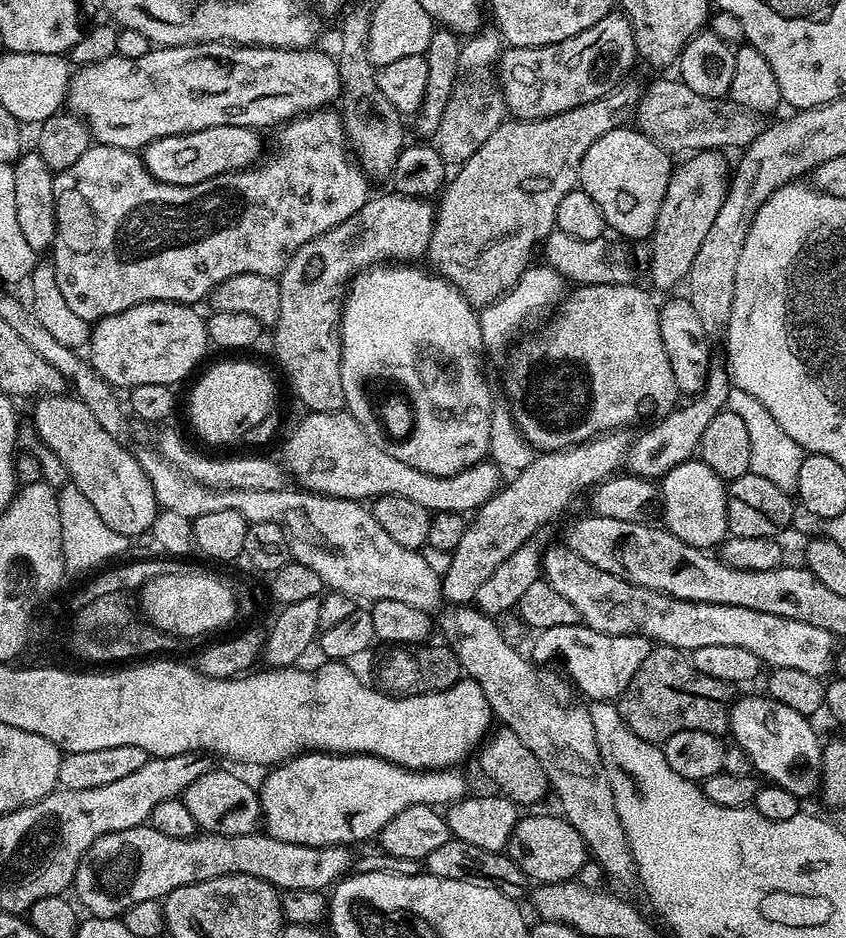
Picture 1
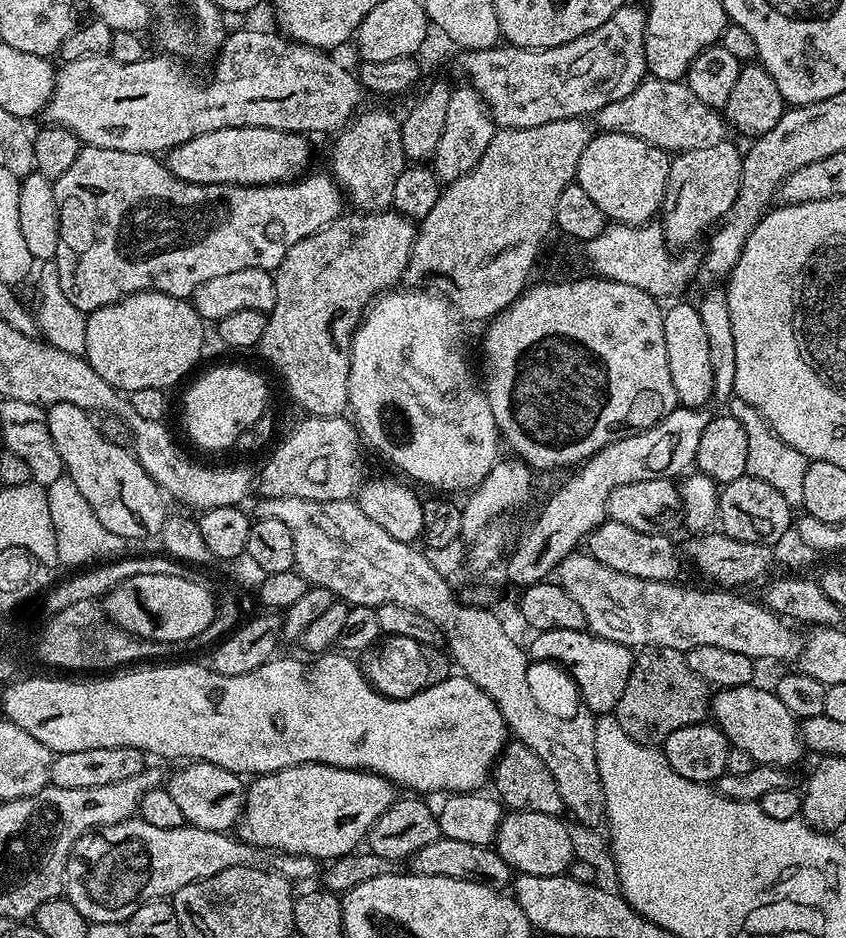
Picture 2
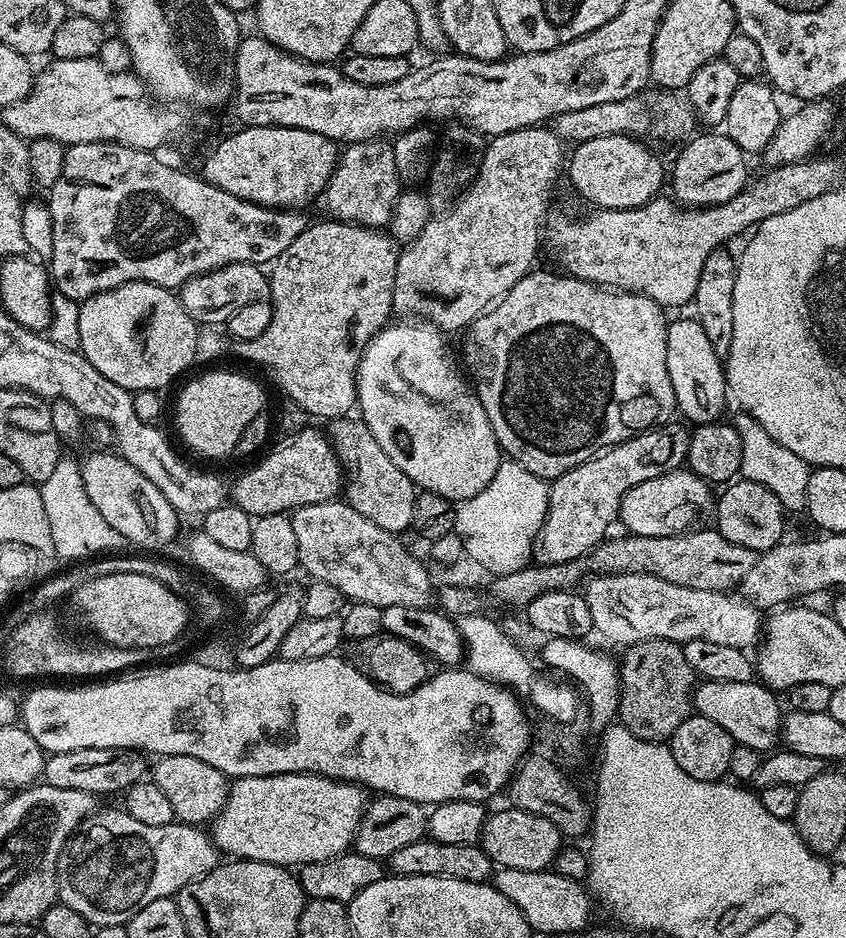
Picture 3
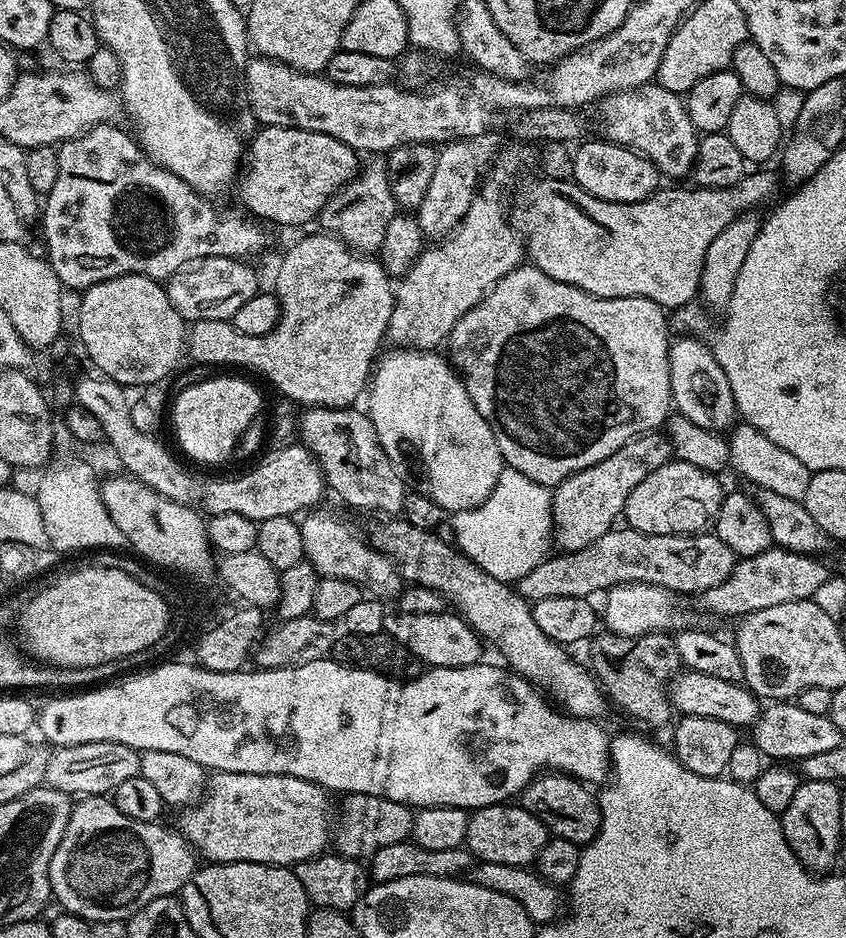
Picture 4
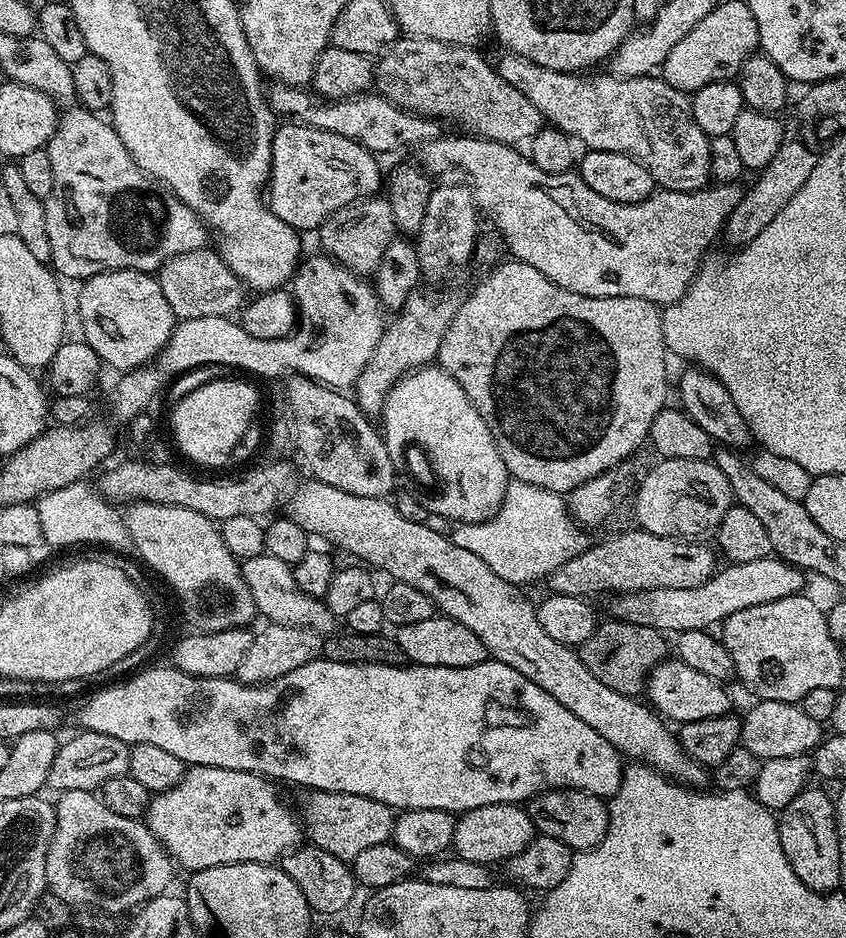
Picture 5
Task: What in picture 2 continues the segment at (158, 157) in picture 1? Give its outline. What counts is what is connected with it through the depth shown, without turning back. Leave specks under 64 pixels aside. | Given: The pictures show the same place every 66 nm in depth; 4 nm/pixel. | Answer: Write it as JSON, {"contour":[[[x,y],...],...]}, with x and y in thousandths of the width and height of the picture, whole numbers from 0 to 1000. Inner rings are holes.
{"contour":[[[264,136],[248,139],[248,143],[234,143],[234,147],[225,147],[225,151],[215,151],[209,158],[202,159],[196,166],[196,178],[212,190],[226,196],[280,196],[281,198],[305,198],[306,196],[333,196],[342,192],[351,191],[365,182],[364,174],[369,171],[369,158],[364,155],[365,146],[353,141],[335,141],[318,136]]]}

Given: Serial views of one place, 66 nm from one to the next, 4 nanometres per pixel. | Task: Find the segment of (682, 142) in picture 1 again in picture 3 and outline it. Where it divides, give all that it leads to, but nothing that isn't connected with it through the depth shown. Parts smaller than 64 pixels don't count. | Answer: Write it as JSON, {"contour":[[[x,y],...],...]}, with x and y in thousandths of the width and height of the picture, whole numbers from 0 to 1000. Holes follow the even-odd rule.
{"contour":[[[771,92],[730,109],[710,109],[708,113],[693,113],[693,117],[674,117],[669,122],[660,122],[652,125],[650,135],[661,149],[676,156],[697,151],[697,147],[757,147],[766,141],[773,145],[783,145],[787,149],[809,151],[824,140],[825,129],[823,118],[813,112],[812,101],[799,96]]]}

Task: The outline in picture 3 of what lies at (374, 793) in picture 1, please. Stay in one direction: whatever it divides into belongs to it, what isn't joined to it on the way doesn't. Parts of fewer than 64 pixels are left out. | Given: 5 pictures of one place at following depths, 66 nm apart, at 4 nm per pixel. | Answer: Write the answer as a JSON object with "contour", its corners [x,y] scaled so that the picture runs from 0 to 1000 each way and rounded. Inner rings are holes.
{"contour":[[[335,823],[327,827],[285,827],[273,833],[270,850],[262,864],[248,875],[248,890],[257,905],[266,914],[280,917],[309,917],[316,921],[335,921],[337,923],[353,923],[389,917],[396,913],[405,913],[417,903],[421,894],[421,884],[426,881],[426,871],[433,860],[431,841],[424,836],[415,836],[411,832],[396,832],[389,827],[379,827],[377,823]]]}

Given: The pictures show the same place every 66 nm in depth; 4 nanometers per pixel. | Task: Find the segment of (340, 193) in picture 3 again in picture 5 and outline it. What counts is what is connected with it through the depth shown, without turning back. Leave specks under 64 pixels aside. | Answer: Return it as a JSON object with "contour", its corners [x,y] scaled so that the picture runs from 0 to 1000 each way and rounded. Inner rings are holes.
{"contour":[[[446,207],[430,209],[427,213],[402,221],[378,240],[374,251],[384,272],[401,278],[407,286],[411,286],[421,293],[435,294],[443,291],[456,263],[468,254],[468,248],[465,224],[459,213]]]}

